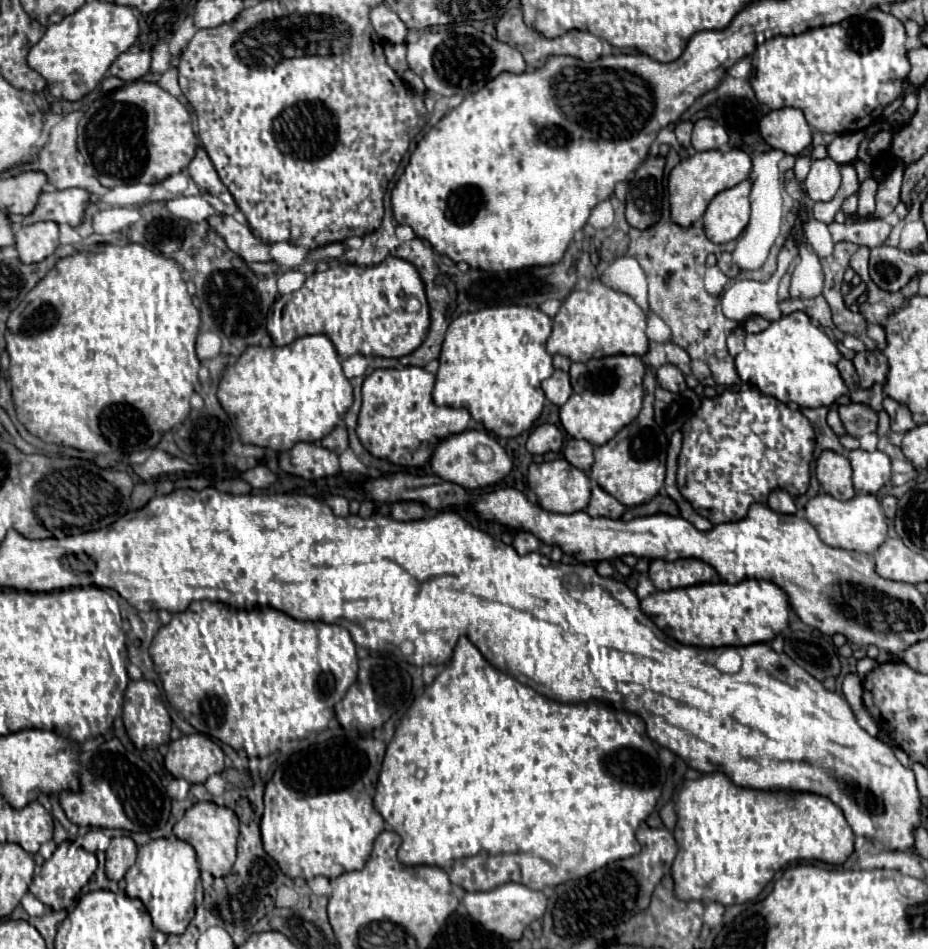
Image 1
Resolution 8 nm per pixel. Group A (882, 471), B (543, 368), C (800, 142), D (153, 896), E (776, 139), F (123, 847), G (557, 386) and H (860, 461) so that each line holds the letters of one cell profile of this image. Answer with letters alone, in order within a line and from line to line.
A H
B
C E
D
F
G

